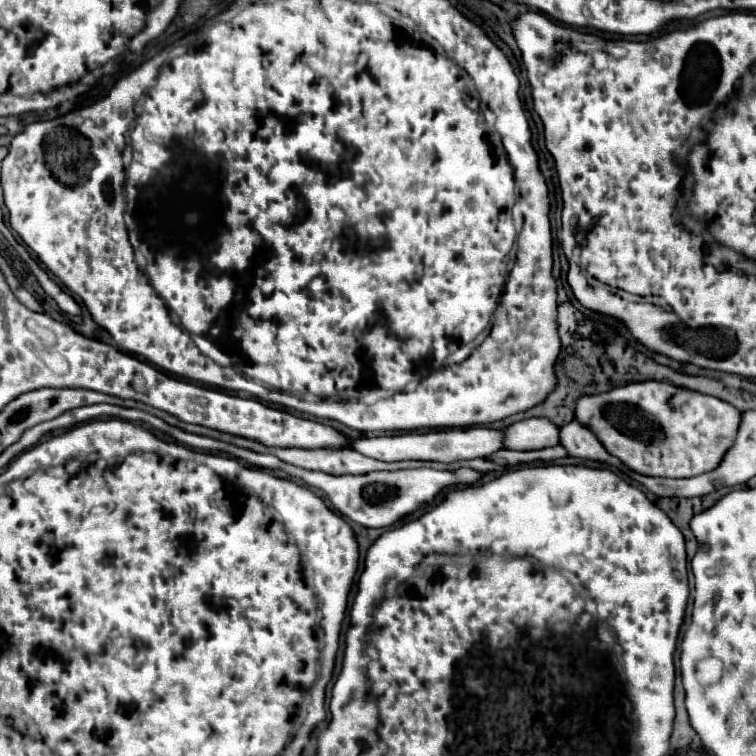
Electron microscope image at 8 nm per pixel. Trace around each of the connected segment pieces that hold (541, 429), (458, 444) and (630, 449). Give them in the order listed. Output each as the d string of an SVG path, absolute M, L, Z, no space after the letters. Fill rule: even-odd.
M524 419L504 429L506 431L506 449L530 451L560 445L560 427L550 419Z
M470 427L470 429L446 429L446 431L428 431L428 433L406 433L394 437L372 437L372 439L356 439L352 441L352 449L360 451L366 457L378 461L440 461L440 463L454 463L466 461L476 457L488 457L504 447L504 431L488 429L488 427Z
M644 381L644 383L628 383L602 395L580 397L574 417L580 423L586 423L586 427L590 427L598 435L598 439L602 439L604 447L614 457L618 457L624 465L628 465L632 471L638 471L642 475L652 475L652 477L684 479L684 477L702 475L720 465L726 451L734 445L742 413L734 405L720 401L718 397L712 397L712 395L682 389L662 381ZM676 395L684 395L686 397L684 403L676 401L672 405L670 401Z

